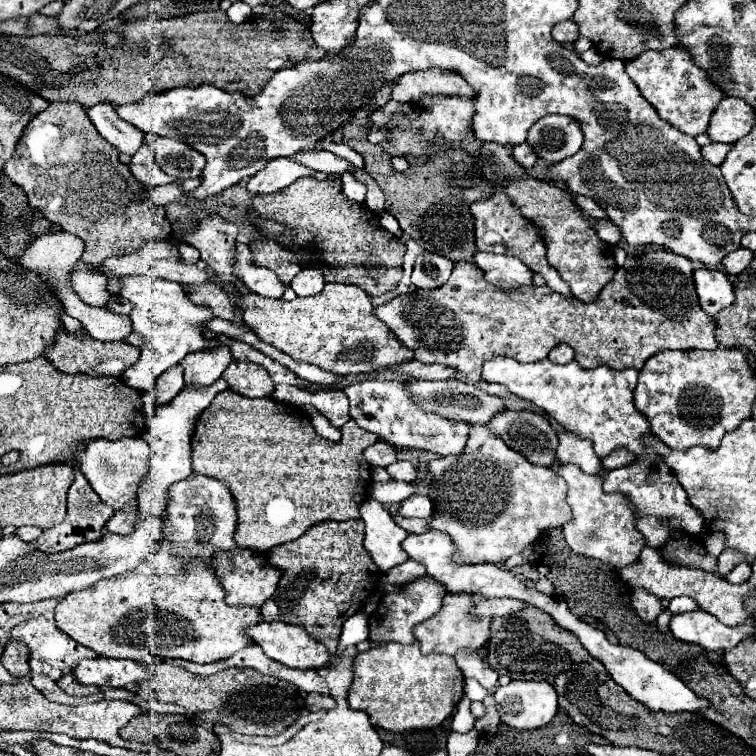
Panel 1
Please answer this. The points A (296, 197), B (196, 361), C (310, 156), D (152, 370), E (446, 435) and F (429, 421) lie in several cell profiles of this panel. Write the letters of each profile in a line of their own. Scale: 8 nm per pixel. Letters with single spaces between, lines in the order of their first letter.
A
B
C
D
E F

